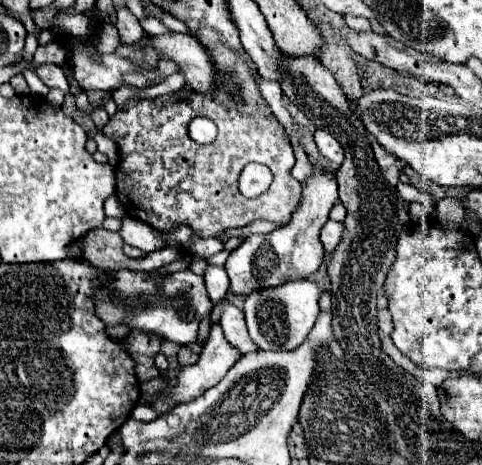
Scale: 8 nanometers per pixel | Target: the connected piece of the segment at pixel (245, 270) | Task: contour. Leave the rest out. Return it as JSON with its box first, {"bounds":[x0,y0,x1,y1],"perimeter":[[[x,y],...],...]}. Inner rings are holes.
{"bounds":[225,169,337,295],"perimeter":[[[313,169],[313,175],[303,183],[303,187],[305,205],[297,209],[291,225],[285,225],[285,229],[277,229],[265,235],[249,235],[235,251],[231,251],[225,269],[231,279],[233,293],[245,295],[249,293],[249,289],[255,287],[273,287],[283,285],[291,279],[305,279],[315,273],[317,267],[323,263],[325,251],[319,241],[319,229],[329,219],[329,211],[337,201],[337,181],[329,181],[329,177],[321,177],[321,173]]]}

